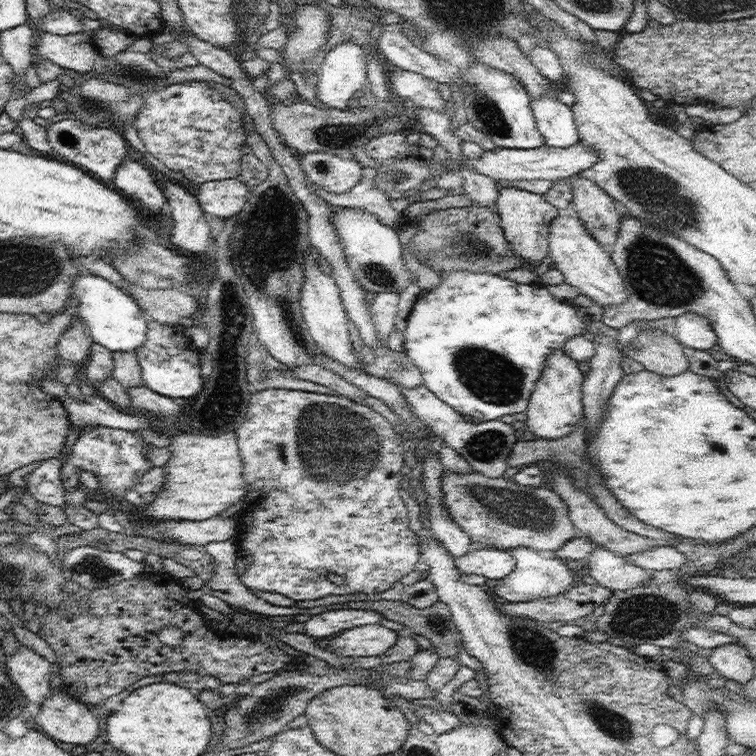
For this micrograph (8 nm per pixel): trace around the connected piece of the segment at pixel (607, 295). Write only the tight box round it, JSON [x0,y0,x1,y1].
[548,216,628,308]

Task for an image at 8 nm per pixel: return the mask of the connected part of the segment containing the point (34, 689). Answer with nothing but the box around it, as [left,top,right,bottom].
[6,645,54,706]

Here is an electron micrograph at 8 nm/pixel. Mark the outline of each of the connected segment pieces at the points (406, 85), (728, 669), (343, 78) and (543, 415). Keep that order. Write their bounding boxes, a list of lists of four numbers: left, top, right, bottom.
[[388,68,446,113],[709,642,755,684],[316,40,366,108],[521,350,585,439]]

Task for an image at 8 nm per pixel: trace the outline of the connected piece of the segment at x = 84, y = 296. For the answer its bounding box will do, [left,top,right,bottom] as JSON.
[71,276,148,352]

